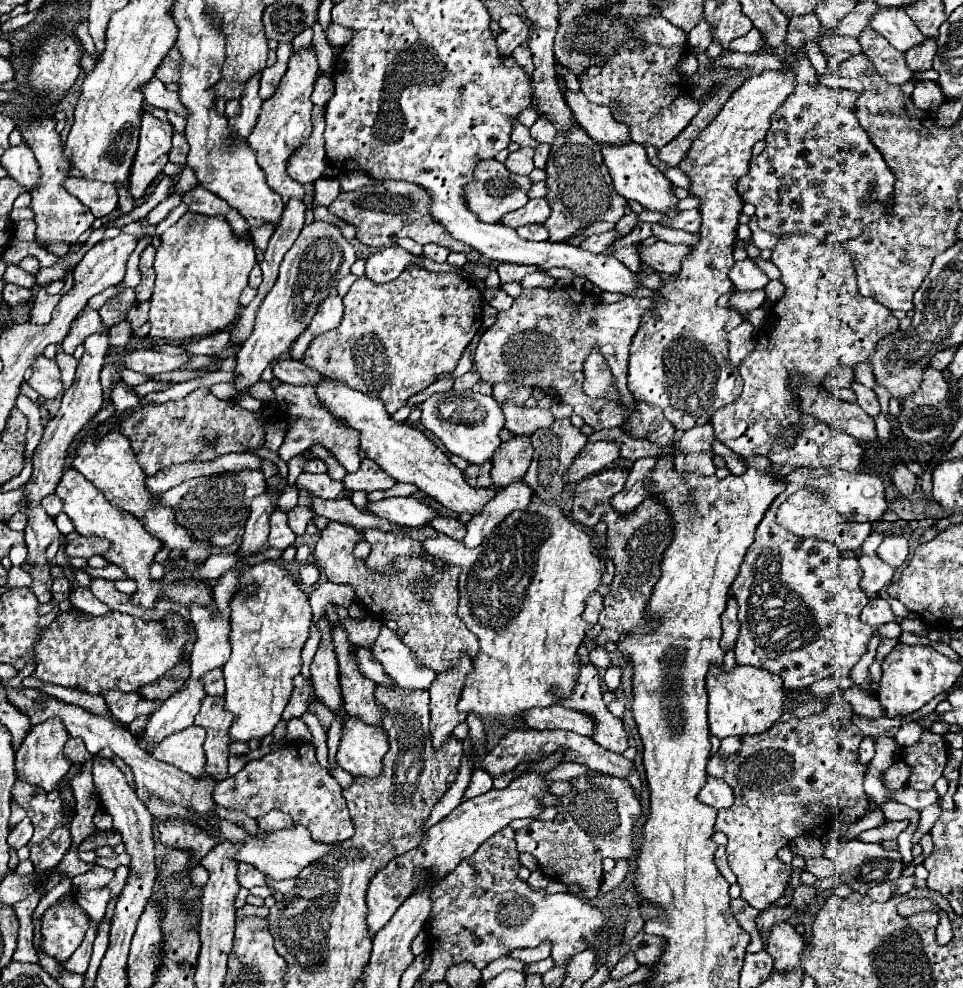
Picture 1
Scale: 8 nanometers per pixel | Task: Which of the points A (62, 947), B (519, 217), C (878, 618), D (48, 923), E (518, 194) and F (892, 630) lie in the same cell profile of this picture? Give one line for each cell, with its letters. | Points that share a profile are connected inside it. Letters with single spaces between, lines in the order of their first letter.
A D
B
C
E
F

